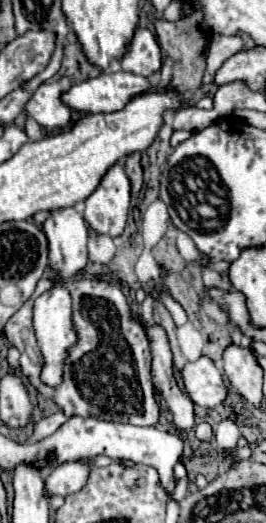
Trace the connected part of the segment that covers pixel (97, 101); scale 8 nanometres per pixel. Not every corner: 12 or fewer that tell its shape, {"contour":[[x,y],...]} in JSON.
{"contour":[[101,72],[73,84],[61,102],[75,112],[117,112],[151,90],[147,78]]}

